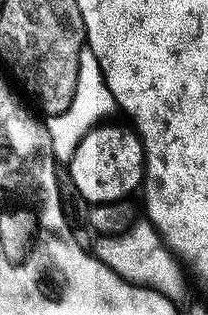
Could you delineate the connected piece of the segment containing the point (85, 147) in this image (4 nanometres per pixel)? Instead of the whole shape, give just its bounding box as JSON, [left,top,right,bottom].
[68,124,146,203]

